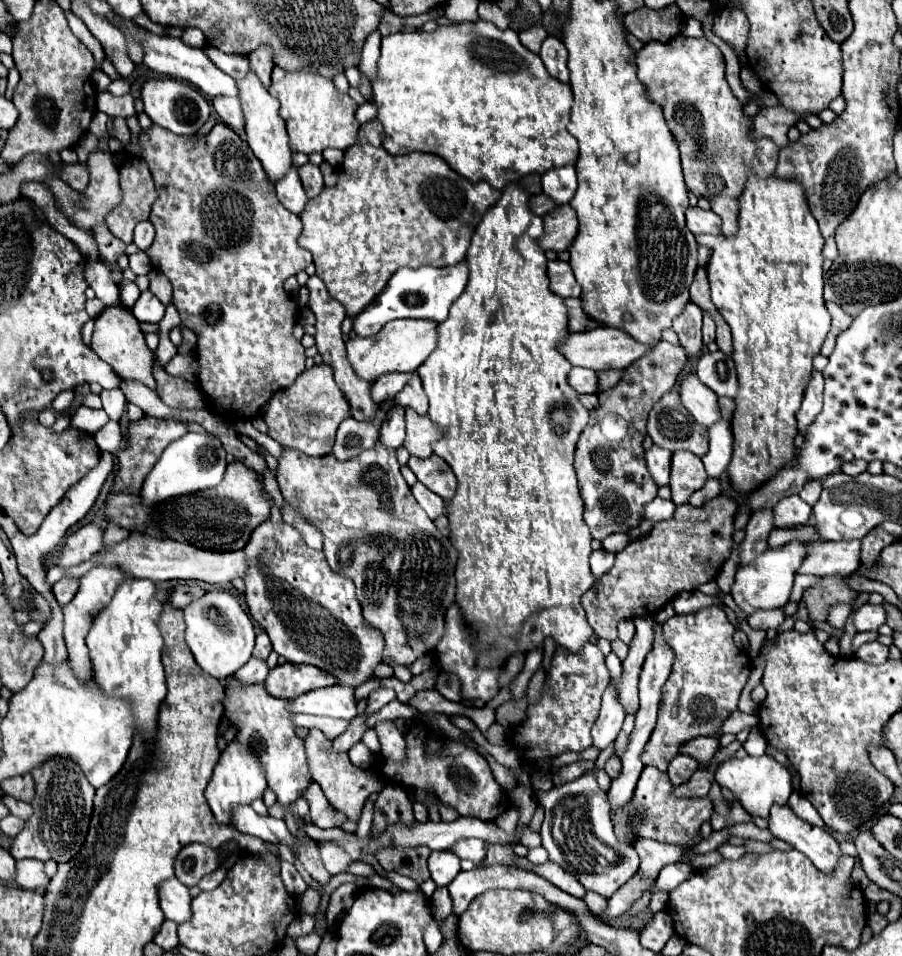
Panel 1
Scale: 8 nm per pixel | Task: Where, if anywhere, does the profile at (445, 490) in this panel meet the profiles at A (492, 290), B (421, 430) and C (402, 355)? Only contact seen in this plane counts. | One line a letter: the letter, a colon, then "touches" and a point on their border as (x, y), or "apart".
A: touches (452, 473)
B: touches (422, 457)
C: apart

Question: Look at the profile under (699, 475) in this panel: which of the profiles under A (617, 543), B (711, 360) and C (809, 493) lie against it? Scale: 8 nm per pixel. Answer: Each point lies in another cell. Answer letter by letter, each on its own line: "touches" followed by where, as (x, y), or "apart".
A: apart
B: apart
C: apart

